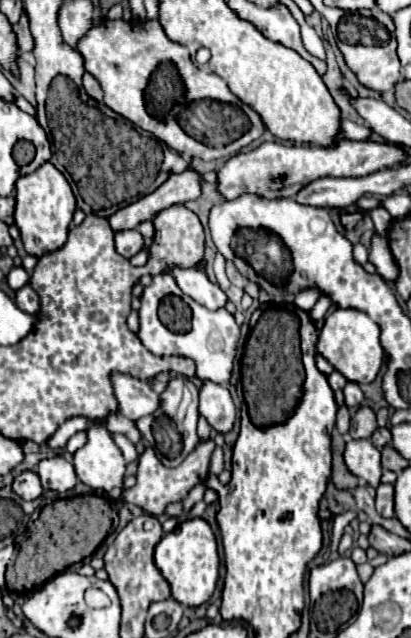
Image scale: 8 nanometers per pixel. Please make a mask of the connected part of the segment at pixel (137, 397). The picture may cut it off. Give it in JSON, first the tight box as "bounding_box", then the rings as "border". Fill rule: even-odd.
{"bounding_box":[111,372,159,420],"border":[[[113,372],[111,382],[121,414],[129,420],[139,420],[141,416],[153,414],[153,410],[157,410],[159,394],[151,390],[149,382],[121,372]]]}

